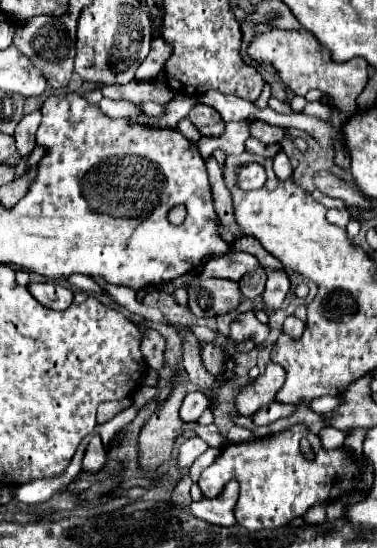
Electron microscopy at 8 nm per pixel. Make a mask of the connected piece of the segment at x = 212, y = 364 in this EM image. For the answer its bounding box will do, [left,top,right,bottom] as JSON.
[202,345,222,377]

